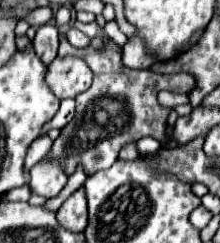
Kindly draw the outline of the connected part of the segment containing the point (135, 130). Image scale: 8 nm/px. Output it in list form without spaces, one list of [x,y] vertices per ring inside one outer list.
[[[60,35],[58,55],[80,57],[94,73],[92,87],[76,97],[74,119],[60,131],[60,137],[54,141],[50,153],[46,155],[46,159],[58,161],[66,175],[72,175],[76,167],[82,167],[86,175],[108,169],[118,159],[118,153],[124,145],[136,143],[142,137],[154,137],[158,141],[164,141],[166,119],[172,109],[158,103],[158,91],[170,89],[176,93],[190,93],[194,89],[194,77],[190,73],[158,75],[152,71],[134,71],[122,65],[120,53],[116,49],[76,49],[68,43],[66,35]]]

